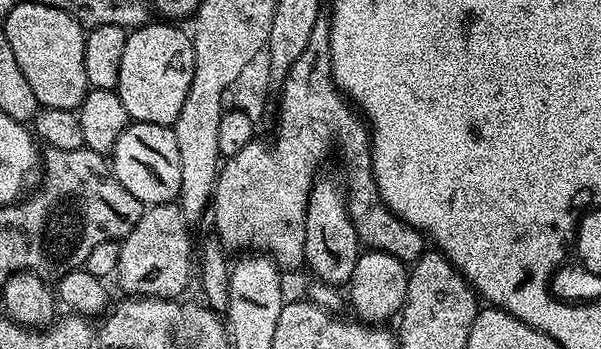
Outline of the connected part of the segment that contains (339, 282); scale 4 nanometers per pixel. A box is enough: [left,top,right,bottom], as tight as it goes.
[304,179,361,286]

